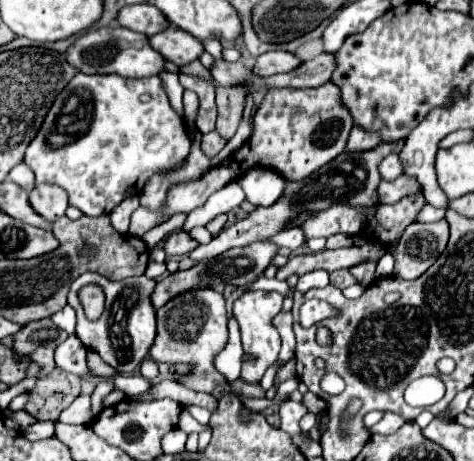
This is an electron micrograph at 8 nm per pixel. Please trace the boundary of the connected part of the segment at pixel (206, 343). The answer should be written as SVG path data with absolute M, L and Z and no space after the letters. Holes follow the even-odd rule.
M211 288L189 290L183 296L175 296L163 308L157 310L157 338L153 342L153 348L149 350L149 356L155 362L187 364L191 370L181 380L181 384L197 392L213 392L213 384L227 384L225 376L215 368L215 356L225 348L227 340L229 332L227 332L227 310L223 296ZM193 320L205 320L195 334L191 332ZM189 336L195 338L189 340Z

